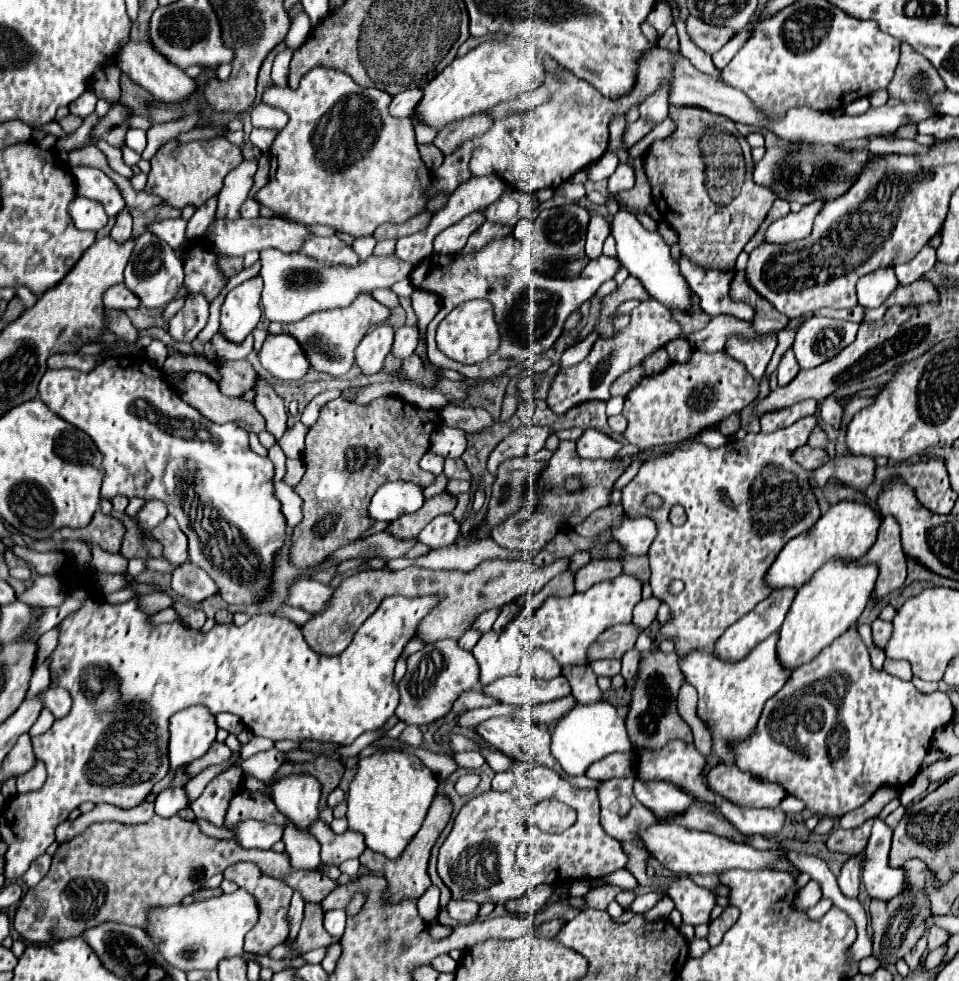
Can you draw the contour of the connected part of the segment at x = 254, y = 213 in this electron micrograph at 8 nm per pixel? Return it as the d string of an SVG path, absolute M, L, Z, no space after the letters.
M248 198L240 209L241 217L253 219L259 216L259 203L253 198Z

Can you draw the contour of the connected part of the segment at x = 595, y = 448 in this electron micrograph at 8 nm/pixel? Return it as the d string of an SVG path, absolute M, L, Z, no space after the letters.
M584 430L584 434L578 438L576 446L578 446L580 458L588 458L588 460L614 458L618 454L618 450L622 448L620 442L602 434L600 430Z

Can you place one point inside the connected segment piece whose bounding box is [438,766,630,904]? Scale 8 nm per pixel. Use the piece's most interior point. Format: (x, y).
(492, 854)

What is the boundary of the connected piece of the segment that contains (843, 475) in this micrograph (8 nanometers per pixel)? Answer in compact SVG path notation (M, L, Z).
M846 454L844 458L836 458L828 466L816 468L812 474L814 474L814 482L818 486L824 484L824 476L836 476L846 486L864 492L874 482L876 462L874 462L874 458L860 458L860 456Z

